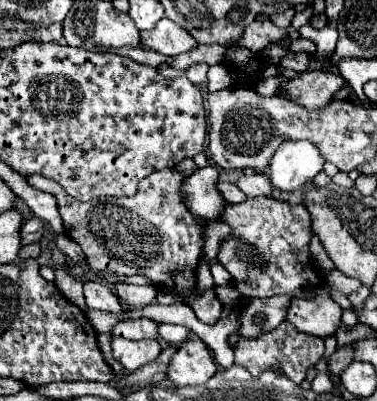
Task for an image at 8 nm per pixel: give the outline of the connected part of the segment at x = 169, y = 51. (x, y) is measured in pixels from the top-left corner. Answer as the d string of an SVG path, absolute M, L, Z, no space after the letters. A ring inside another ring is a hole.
M160 19L154 29L142 31L142 45L164 55L180 55L194 51L198 47L198 41L176 23L170 23L170 19Z

